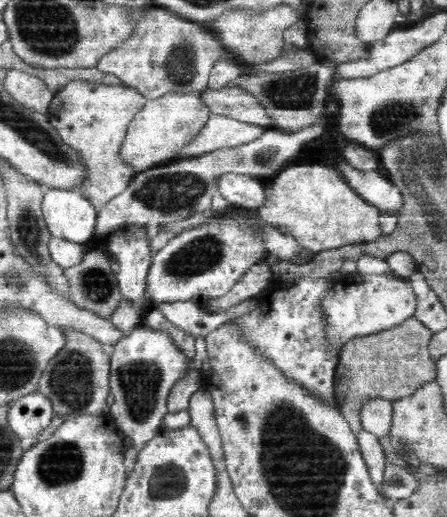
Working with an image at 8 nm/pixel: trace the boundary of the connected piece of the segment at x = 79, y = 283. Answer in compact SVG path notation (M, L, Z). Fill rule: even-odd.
M88 251L81 264L65 269L65 282L68 282L68 295L74 303L74 306L80 307L86 311L92 311L92 314L100 316L102 319L110 319L122 300L116 274L112 272L111 257L102 251Z

